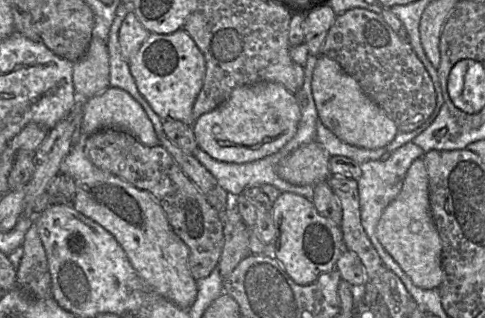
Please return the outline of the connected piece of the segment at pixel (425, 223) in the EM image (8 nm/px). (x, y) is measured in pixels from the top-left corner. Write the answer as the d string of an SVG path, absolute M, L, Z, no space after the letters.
M422 157L412 162L401 191L383 211L376 226L376 236L417 287L439 288L444 277L442 242L431 215L428 173Z

